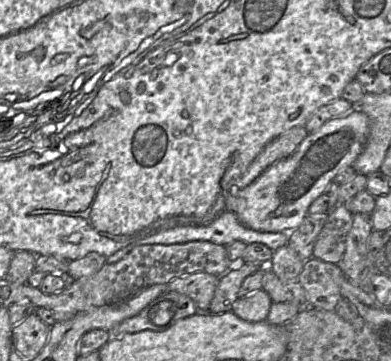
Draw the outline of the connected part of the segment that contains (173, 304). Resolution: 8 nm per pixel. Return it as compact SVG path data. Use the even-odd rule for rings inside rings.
M165 292L139 314L117 324L109 334L112 338L144 330L162 332L177 321L199 313L196 303L186 295Z

